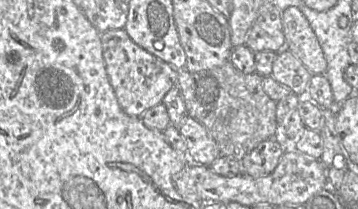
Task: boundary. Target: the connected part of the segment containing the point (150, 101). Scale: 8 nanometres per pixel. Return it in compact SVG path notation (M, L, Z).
M124 29L101 33L101 44L110 84L120 107L129 116L140 118L146 110L162 103L167 92L177 84L177 70L134 43Z

